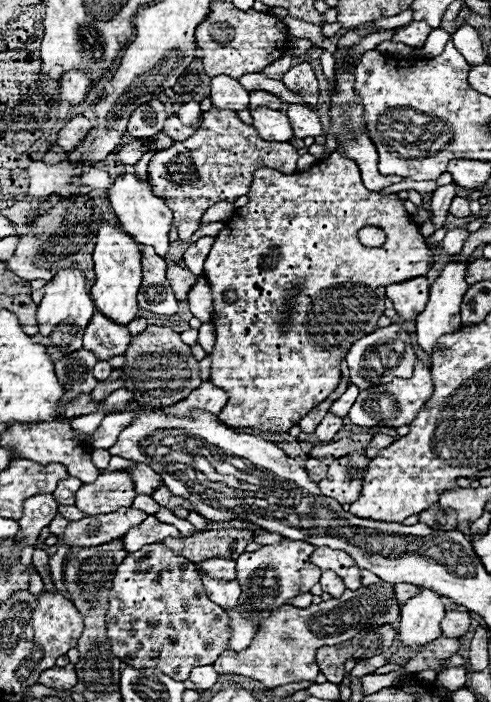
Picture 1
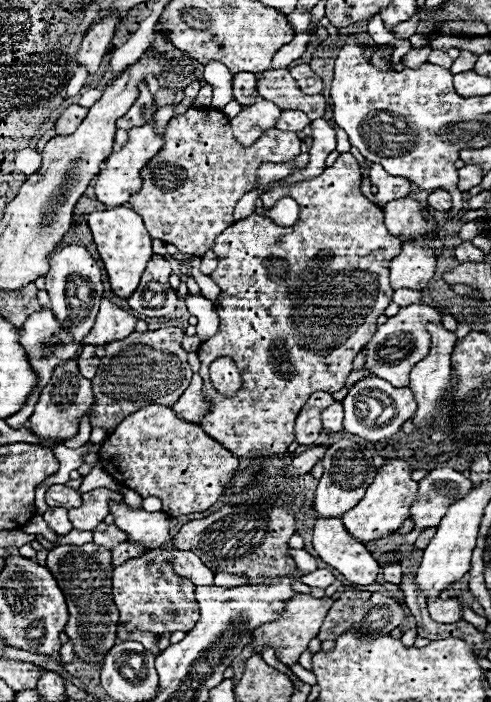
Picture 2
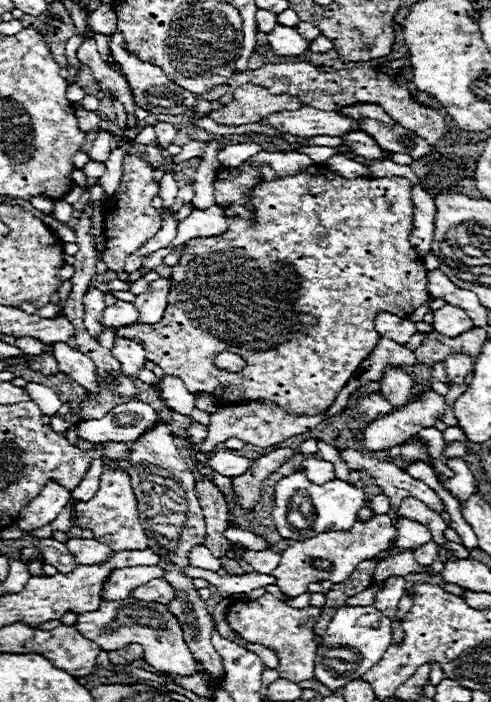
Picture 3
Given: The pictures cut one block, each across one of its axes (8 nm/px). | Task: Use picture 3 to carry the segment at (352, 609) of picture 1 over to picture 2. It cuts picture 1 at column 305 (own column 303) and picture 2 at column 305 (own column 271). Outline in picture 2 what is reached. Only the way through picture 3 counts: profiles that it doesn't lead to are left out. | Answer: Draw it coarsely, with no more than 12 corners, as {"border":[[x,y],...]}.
{"border":[[296,594],[254,632],[292,666],[318,634],[332,598]]}

